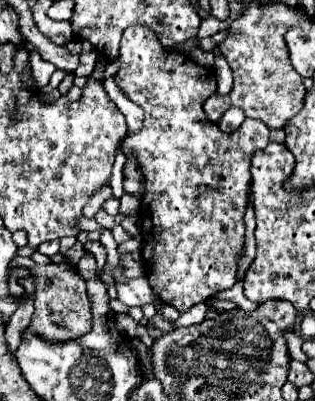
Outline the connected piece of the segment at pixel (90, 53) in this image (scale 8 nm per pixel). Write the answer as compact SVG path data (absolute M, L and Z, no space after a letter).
M82 41L81 44L82 51L79 54L81 64L74 73L78 77L90 76L91 72L95 68L99 54L88 41Z

